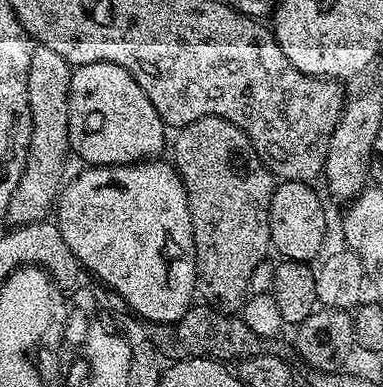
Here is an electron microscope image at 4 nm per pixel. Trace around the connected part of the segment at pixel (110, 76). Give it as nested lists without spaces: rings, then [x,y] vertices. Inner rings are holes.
[[[96,62],[74,69],[69,89],[69,148],[89,166],[127,166],[131,162],[153,160],[161,149],[166,149],[167,127],[155,112],[155,104],[147,100],[147,92],[123,68],[110,62]]]

